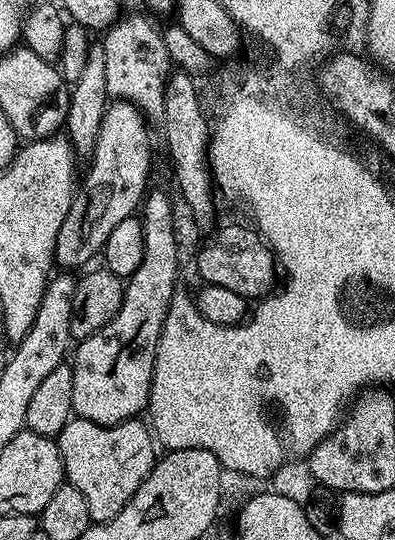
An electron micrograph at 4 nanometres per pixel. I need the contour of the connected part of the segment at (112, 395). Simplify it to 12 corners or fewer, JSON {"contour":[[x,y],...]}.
{"contour":[[169,195],[140,206],[144,259],[120,311],[72,353],[73,416],[147,408],[176,297]]}

